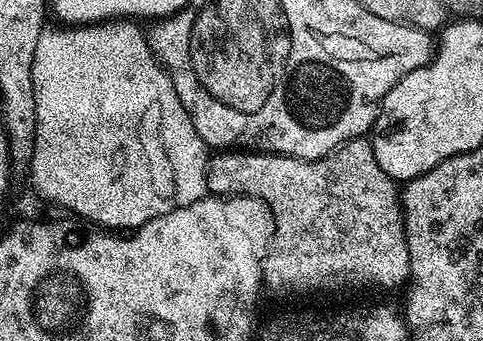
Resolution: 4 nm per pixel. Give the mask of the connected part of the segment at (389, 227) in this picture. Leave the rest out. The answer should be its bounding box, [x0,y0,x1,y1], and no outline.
[207,137,411,291]

